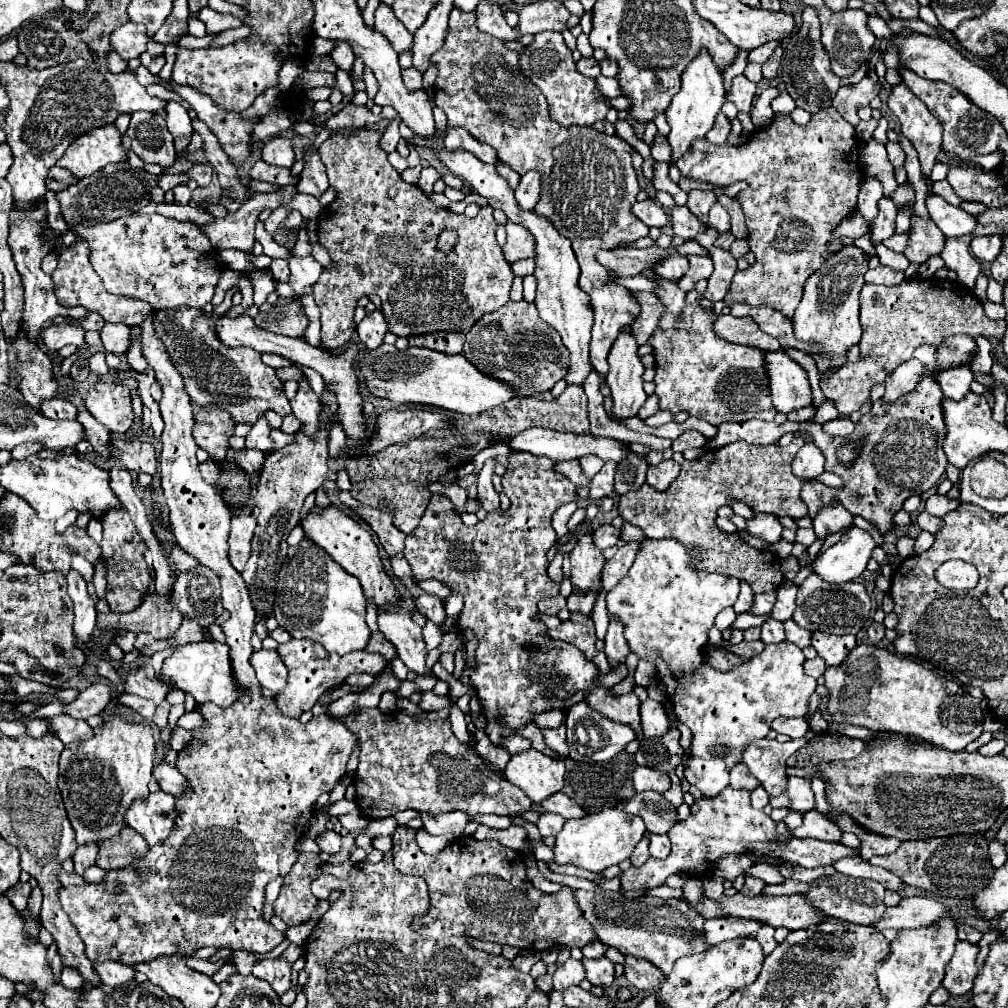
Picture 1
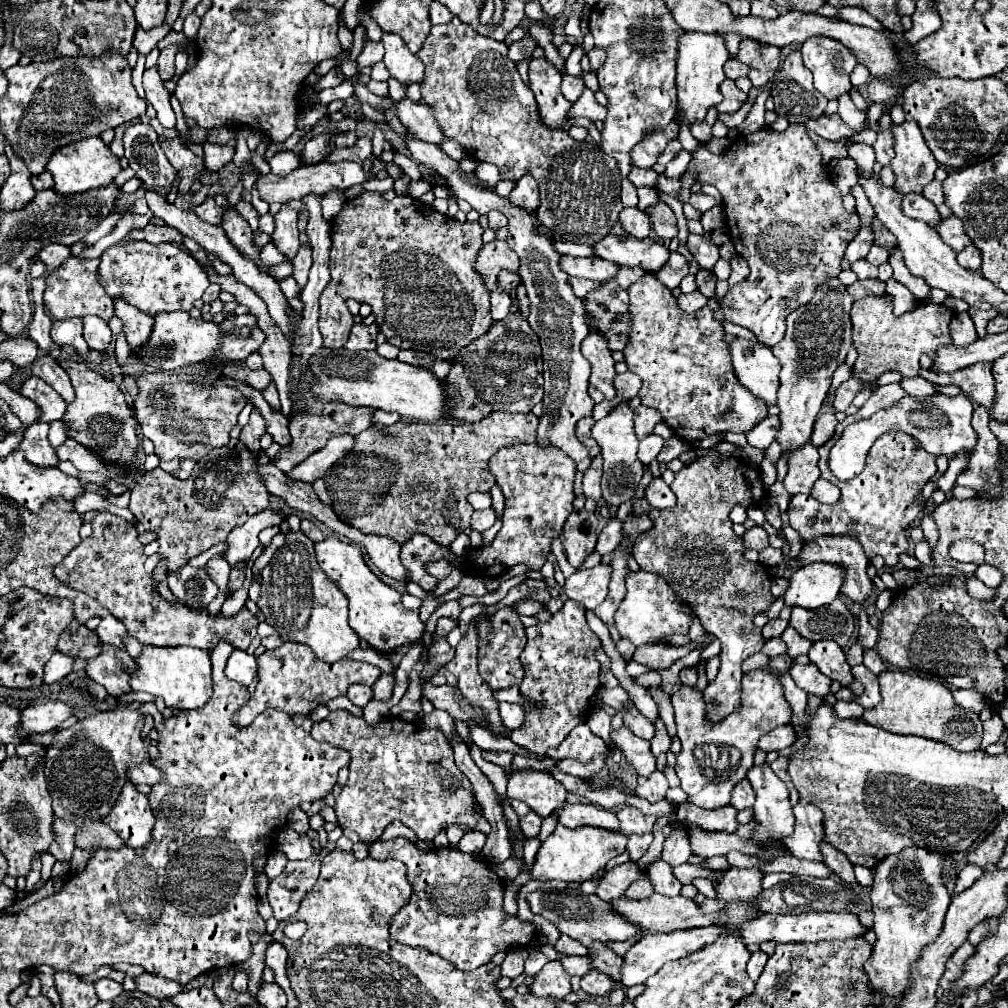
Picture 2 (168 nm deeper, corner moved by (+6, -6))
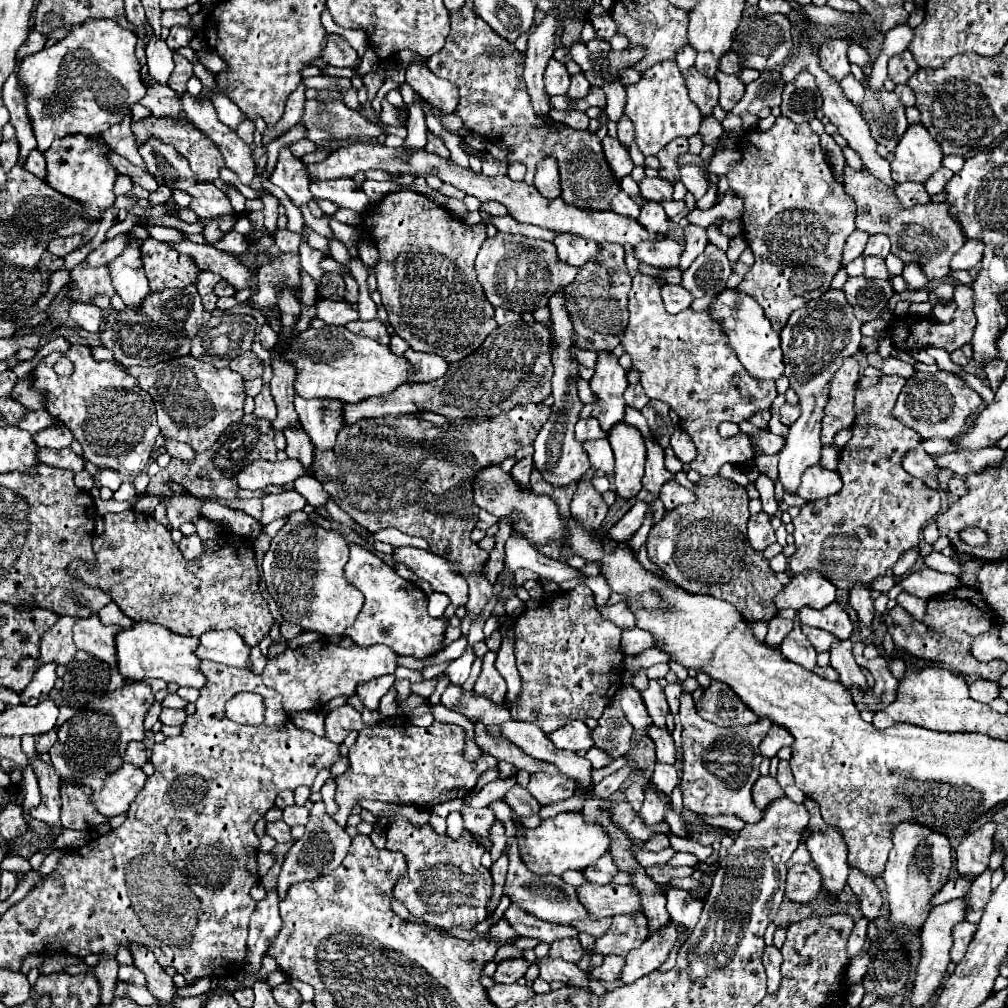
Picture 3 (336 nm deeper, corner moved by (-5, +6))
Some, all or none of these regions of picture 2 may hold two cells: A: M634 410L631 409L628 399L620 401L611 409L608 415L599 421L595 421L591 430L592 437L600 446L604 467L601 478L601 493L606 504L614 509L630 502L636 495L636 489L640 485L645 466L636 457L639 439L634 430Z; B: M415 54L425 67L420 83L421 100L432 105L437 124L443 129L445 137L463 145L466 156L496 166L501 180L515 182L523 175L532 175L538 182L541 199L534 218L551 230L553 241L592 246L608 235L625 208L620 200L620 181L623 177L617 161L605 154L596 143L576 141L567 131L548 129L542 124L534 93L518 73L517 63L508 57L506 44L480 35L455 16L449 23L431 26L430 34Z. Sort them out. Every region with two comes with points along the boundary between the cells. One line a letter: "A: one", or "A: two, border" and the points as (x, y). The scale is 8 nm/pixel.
A: one
B: one

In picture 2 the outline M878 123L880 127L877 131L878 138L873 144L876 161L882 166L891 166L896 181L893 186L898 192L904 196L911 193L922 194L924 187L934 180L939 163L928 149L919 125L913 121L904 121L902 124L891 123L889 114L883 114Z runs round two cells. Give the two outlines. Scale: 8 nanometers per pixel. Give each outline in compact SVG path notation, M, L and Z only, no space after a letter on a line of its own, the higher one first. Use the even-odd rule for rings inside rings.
M883 114L879 118L879 131L877 131L878 138L873 144L876 161L882 166L891 166L891 162L895 151L893 149L894 139L891 132L891 118L889 114Z
M916 122L891 123L891 132L895 151L891 162L896 181L893 186L904 196L922 194L924 187L934 180L939 163L928 149Z

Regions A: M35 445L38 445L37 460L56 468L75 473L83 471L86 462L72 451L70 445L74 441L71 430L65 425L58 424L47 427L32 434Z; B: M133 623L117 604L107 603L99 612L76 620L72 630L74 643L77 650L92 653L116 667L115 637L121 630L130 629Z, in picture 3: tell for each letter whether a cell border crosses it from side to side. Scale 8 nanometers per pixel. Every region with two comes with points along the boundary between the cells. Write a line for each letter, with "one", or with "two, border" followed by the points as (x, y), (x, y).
A: two, border (69, 447), (53, 448), (38, 448)
B: two, border (98, 612), (98, 618), (103, 624), (114, 624), (122, 629)

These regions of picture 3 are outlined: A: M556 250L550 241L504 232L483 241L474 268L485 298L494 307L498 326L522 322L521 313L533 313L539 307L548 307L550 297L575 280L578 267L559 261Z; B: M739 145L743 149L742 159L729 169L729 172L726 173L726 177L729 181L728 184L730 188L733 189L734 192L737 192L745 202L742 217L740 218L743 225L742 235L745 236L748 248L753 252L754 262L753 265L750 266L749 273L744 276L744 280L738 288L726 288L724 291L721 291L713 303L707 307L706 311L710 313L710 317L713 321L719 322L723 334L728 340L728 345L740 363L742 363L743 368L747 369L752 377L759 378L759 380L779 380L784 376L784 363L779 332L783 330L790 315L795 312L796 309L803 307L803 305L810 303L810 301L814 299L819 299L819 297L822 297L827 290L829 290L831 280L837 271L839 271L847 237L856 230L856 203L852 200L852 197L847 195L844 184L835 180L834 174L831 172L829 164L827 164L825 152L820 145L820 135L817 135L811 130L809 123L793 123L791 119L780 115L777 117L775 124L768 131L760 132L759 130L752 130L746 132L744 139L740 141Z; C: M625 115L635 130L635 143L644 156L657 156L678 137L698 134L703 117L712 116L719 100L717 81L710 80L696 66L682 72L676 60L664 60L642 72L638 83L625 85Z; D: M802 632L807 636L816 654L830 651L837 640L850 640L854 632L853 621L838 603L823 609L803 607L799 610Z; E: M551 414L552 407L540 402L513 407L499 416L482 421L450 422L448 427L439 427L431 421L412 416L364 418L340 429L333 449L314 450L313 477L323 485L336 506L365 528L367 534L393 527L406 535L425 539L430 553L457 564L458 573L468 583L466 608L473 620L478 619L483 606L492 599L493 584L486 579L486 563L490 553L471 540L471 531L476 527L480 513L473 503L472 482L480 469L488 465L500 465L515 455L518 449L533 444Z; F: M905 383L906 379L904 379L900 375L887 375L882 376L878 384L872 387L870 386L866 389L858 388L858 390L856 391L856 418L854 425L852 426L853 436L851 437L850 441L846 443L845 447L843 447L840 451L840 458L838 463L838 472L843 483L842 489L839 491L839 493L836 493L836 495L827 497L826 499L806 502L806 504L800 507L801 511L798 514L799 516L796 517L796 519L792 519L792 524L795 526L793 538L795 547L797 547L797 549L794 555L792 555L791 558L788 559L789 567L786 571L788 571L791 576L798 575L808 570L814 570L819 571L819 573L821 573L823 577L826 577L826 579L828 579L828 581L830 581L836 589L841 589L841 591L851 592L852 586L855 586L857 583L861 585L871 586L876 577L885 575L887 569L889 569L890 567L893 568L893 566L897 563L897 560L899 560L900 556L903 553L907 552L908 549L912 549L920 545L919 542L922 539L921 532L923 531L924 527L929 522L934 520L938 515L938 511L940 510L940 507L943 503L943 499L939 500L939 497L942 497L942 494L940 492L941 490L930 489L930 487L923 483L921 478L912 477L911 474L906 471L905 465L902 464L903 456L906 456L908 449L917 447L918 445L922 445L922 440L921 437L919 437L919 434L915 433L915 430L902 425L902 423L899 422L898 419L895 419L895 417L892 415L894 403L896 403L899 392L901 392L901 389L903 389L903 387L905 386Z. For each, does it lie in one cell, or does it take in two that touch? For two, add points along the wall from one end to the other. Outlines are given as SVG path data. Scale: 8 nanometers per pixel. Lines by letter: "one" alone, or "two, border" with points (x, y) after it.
A: two, border (494, 308), (503, 306), (519, 314)
B: two, border (738, 287), (761, 307), (770, 325), (778, 332)
C: two, border (682, 72), (688, 97), (703, 116)
D: two, border (802, 625), (807, 624), (821, 628), (831, 632), (838, 639)
E: one
F: one

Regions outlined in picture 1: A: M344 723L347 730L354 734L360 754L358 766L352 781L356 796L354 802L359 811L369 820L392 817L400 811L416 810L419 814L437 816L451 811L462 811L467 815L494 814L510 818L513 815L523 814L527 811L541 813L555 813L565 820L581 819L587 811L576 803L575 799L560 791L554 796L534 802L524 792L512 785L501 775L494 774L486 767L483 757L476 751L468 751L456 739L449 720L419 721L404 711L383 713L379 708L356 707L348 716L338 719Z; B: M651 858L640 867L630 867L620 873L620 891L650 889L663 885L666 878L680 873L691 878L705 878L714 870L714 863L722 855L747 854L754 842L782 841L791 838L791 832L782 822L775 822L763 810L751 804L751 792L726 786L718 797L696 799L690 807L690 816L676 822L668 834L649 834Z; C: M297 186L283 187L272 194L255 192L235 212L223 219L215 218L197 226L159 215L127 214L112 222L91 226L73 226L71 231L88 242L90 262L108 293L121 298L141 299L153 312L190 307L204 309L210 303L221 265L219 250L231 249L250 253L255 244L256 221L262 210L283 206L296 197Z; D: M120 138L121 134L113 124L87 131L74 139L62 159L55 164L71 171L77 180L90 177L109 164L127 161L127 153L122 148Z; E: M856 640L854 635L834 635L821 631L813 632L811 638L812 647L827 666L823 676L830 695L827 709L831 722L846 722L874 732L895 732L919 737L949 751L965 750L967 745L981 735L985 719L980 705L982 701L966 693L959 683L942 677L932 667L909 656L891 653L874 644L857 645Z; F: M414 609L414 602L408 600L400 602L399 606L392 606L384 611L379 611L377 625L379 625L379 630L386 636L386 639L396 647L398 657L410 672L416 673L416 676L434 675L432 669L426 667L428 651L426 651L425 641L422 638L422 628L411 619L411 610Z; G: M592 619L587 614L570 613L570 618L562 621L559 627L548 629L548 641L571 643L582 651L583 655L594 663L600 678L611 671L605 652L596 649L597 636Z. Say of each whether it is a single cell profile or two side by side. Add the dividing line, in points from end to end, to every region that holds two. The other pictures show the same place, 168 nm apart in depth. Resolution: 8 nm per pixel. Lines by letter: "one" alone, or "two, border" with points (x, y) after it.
A: one
B: two, border (667, 834), (670, 842), (669, 854), (662, 859), (651, 858)
C: two, border (199, 226), (198, 229), (218, 250)
D: one
E: two, border (857, 645), (843, 662), (827, 666)
F: one
G: one

